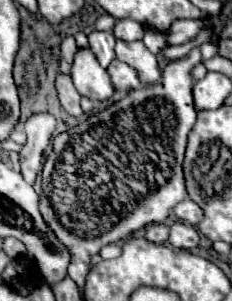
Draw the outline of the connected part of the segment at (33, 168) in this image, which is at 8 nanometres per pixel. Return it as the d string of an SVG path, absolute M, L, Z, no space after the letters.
M34 114L28 118L24 126L28 138L20 150L20 168L22 168L22 176L30 184L36 184L38 180L38 172L44 164L44 150L50 144L54 128L56 128L56 120L50 114Z

